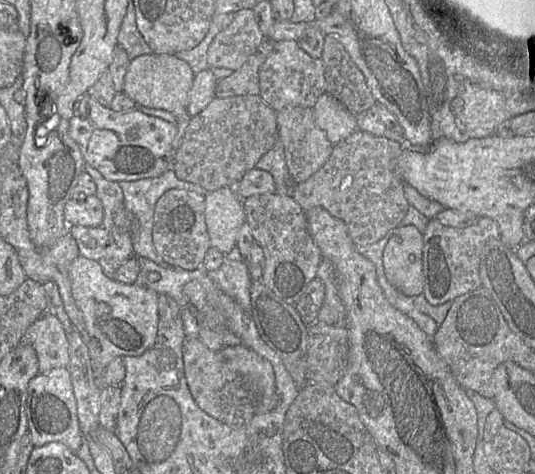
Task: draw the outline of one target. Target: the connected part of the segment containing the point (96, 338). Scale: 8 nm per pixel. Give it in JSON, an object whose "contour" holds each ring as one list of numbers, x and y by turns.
{"contour":[[79,255,76,259,74,259,72,261,72,263,70,264,69,270,68,270,68,274,69,274,69,278,70,278,70,282,71,282,72,296,73,296,77,306,79,307,79,309,81,310,81,312,83,314,84,322,85,322,87,331,91,338,90,343,89,343,89,351,90,351,92,366,93,366,93,369,96,371,96,373,98,373,101,370,101,378,99,377,99,381,100,381,100,379,102,381,103,370,111,363,111,361,114,358,119,357,119,356,121,356,121,357,122,356,140,356,146,350,153,347,153,345,155,344,157,332,158,332,158,324,159,324,159,320,160,320,159,309,158,309,159,294,156,291,154,291,150,288,147,288,147,287,143,287,143,286,139,286,139,285,135,285,135,284,124,284,124,283,118,282,114,279,108,278,104,274,102,267,100,266,100,264,97,261,88,259,82,255]]}

